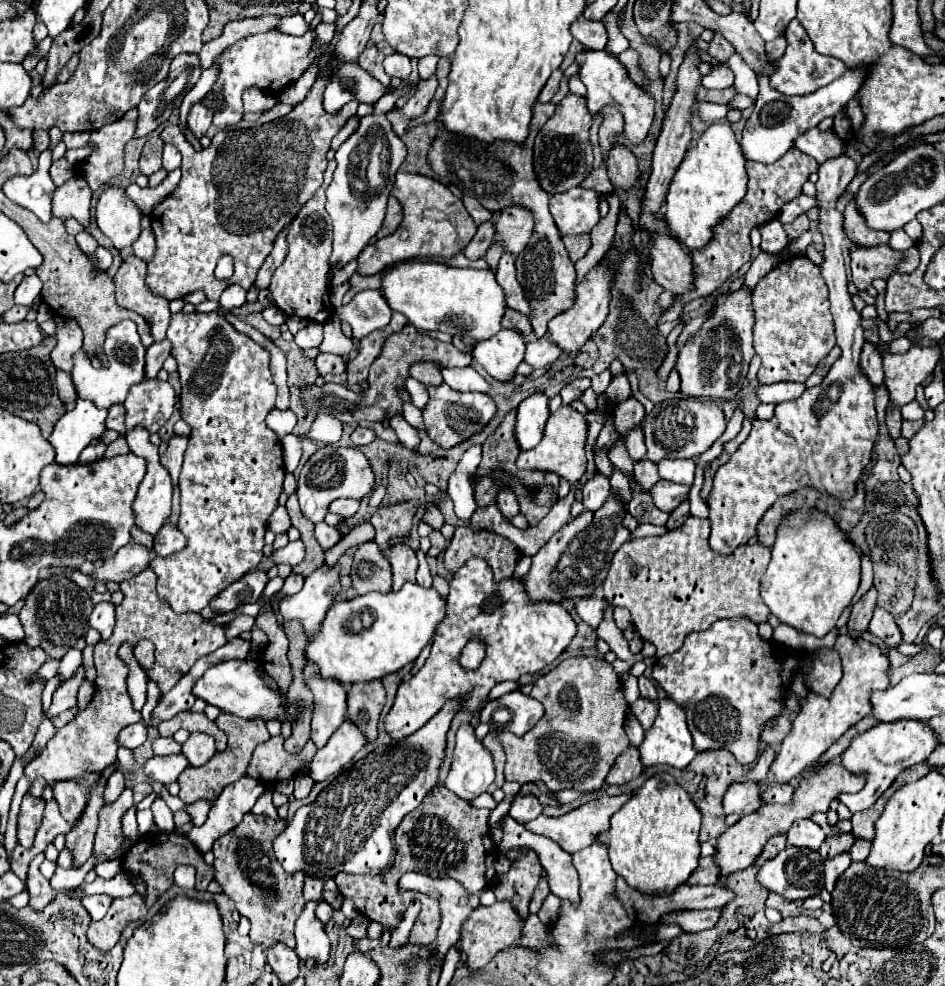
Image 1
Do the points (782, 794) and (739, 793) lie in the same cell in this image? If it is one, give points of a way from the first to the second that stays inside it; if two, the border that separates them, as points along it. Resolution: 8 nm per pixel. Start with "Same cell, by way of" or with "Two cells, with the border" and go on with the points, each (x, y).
Two cells, with the border (762, 784), (761, 794), (759, 795), (759, 798), (763, 802), (763, 804)

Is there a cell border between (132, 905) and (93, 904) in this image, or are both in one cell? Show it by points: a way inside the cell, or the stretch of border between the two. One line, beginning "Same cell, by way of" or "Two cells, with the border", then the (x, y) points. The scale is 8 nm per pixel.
Two cells, with the border (91, 921), (102, 920), (102, 918), (106, 916), (108, 908), (110, 908), (113, 901), (116, 900)

